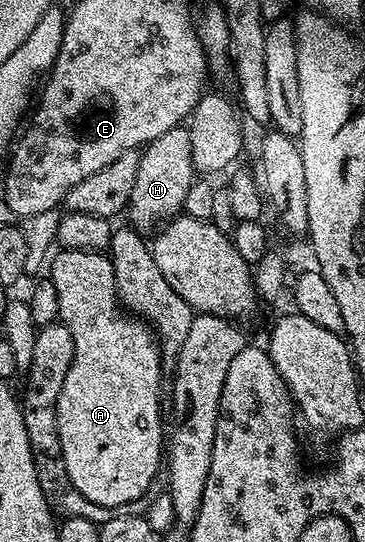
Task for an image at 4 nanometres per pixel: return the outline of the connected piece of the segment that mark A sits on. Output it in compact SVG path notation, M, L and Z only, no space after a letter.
M66 248L60 252L52 254L47 277L55 283L55 292L59 294L60 324L73 321L71 335L76 363L67 371L67 379L63 379L63 387L59 391L59 443L67 463L67 475L74 487L91 499L91 503L116 511L120 505L146 496L150 492L149 484L157 477L157 468L163 465L161 351L154 330L144 320L126 316L123 312L117 296L113 263L104 252Z

